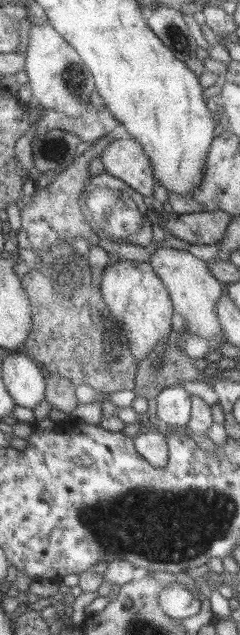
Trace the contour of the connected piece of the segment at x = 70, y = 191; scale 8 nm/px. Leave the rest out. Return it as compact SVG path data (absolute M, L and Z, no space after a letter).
M108 136L97 138L91 146L76 157L65 170L60 170L54 175L51 183L35 190L33 202L27 203L20 211L20 227L25 231L31 250L47 251L51 244L59 240L71 241L80 236L89 243L98 243L98 232L91 226L89 219L82 214L81 204L83 189L86 181L91 176L88 172L89 164L94 157L100 157L105 146L110 142Z

